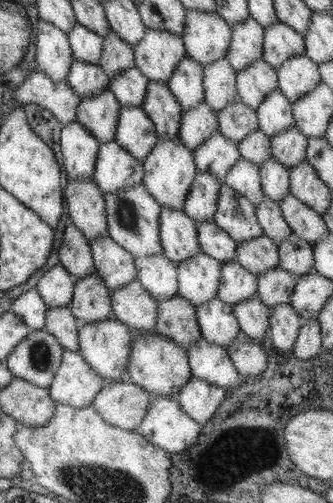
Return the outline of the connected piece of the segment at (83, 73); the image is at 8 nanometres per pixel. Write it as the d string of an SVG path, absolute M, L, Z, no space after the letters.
M73 59L70 65L67 80L80 98L98 95L110 83L108 75L99 63L86 63L76 59Z

